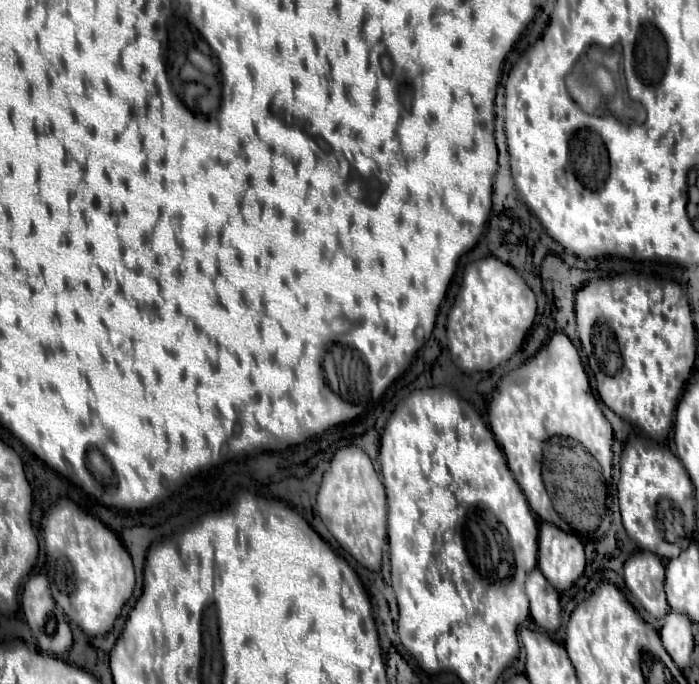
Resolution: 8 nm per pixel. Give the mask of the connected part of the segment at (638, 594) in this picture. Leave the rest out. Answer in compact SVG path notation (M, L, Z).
M636 552L624 564L624 582L638 604L654 618L670 612L664 594L664 562L650 552Z

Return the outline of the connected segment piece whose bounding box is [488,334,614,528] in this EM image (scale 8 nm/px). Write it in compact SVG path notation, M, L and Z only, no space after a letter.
M554 334L532 360L524 362L500 382L488 406L488 422L498 446L504 452L510 472L538 520L562 528L562 520L552 508L541 474L544 442L554 436L572 438L582 444L584 450L602 466L607 486L611 484L614 434L590 390L580 356L568 336Z

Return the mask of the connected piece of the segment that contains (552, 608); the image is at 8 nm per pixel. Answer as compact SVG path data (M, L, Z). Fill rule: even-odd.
M538 568L526 580L526 594L530 598L532 620L546 632L556 632L560 628L560 598Z

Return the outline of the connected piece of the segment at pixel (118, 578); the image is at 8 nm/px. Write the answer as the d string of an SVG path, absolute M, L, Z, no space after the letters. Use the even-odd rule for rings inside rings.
M60 500L42 518L42 540L46 546L46 566L54 600L64 608L66 616L76 622L88 636L106 636L134 590L134 566L130 554L110 528L106 528L90 514L82 512L70 500Z

